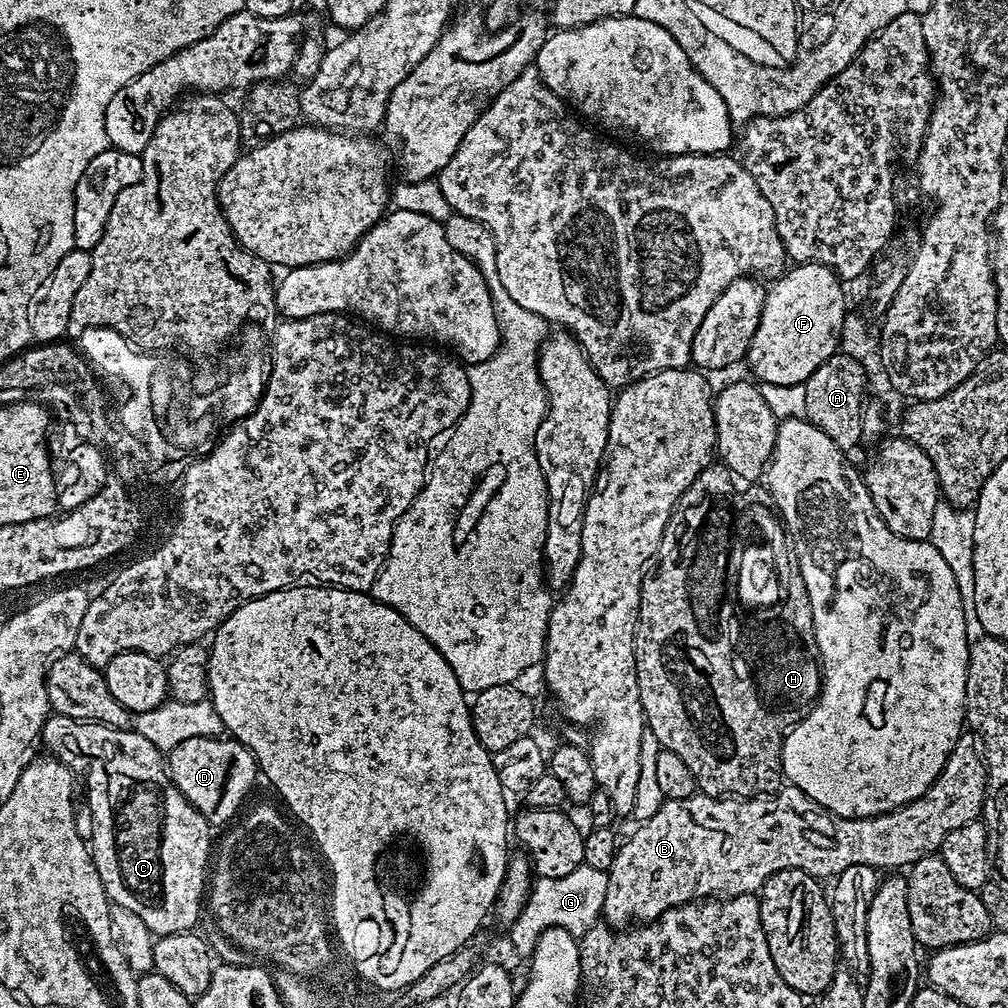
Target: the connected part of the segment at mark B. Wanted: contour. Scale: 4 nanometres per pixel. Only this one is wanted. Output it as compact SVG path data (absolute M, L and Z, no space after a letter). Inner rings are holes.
M962 734L958 738L958 742L954 746L954 750L950 754L950 758L946 758L946 766L938 774L938 778L926 790L924 796L919 796L914 802L910 802L901 808L895 808L892 812L884 812L880 816L867 816L866 818L842 818L836 816L832 812L827 812L822 806L818 806L818 802L810 799L806 793L791 786L784 786L775 794L762 795L755 798L721 798L718 796L706 796L697 794L690 798L682 798L681 800L665 800L662 807L649 820L643 821L639 825L640 828L628 841L621 843L616 849L616 857L614 862L608 868L609 885L606 889L605 904L602 913L603 923L611 926L616 930L624 930L629 926L635 925L637 922L651 922L659 920L660 915L666 910L677 908L680 904L691 904L705 898L723 898L726 896L746 896L749 894L759 893L760 887L771 878L774 874L778 874L778 870L790 870L797 868L806 874L817 878L835 878L840 875L842 870L846 870L850 866L870 866L877 870L904 870L909 866L917 864L923 856L931 856L939 853L942 842L946 838L946 834L950 834L950 830L958 830L958 826L966 826L969 822L977 819L984 808L984 792L986 796L986 769L981 753L978 751L978 744L971 735Z

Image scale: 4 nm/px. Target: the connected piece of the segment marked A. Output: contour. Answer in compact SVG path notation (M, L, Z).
M837 354L826 358L822 366L818 366L818 370L814 370L814 374L810 374L810 378L803 384L806 388L806 419L818 426L818 430L822 430L822 434L826 434L834 446L851 450L856 443L861 443L860 416L866 403L863 367L854 358Z

